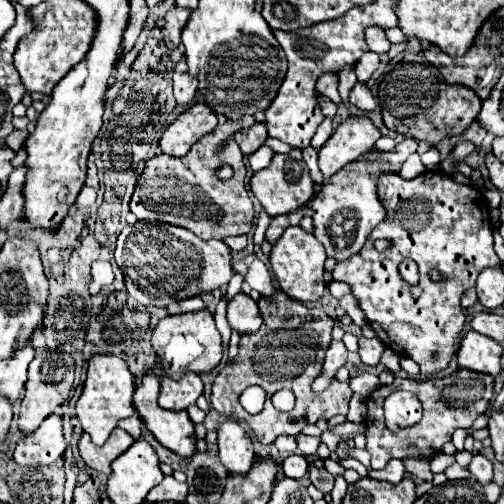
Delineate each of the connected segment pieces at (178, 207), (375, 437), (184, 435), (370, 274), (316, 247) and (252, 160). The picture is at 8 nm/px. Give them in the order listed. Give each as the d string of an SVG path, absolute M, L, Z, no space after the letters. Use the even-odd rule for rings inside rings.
M244 116L240 120L224 120L212 132L208 132L208 136L202 136L202 140L190 148L188 156L176 158L168 154L156 154L146 160L130 200L130 210L134 216L138 220L178 224L192 230L202 240L222 240L226 236L248 234L254 222L254 206L244 188L246 168L234 134L252 126L254 122L256 120L252 116ZM220 164L230 164L234 168L234 176L228 182L220 182L214 176L214 170Z
M456 368L450 376L444 378L428 378L428 380L410 380L410 378L398 378L392 388L404 388L412 390L418 400L422 402L424 416L418 424L402 428L398 432L390 432L384 424L382 416L382 396L372 396L366 400L368 406L368 418L366 418L366 450L372 456L372 468L382 470L390 458L408 458L408 456L424 456L434 458L442 452L442 446L452 440L452 432L456 428L472 426L478 414L488 410L488 404L492 400L492 376L480 376L480 372L468 372L464 368Z
M150 370L148 374L142 376L136 392L134 392L134 408L136 412L142 416L146 428L156 436L156 440L166 446L168 450L172 450L174 454L178 454L180 458L192 458L196 454L196 434L194 434L194 422L190 420L186 410L180 412L168 412L166 408L160 408L158 404L158 390L160 390L160 382L158 376Z
M430 170L412 180L404 180L400 174L384 174L380 176L376 186L378 186L380 202L386 208L386 220L382 220L374 228L368 242L362 246L362 250L356 256L350 256L348 260L336 264L332 276L334 280L342 280L352 286L352 294L358 298L360 308L364 310L376 336L388 348L412 358L420 366L420 372L428 376L446 368L452 354L456 352L456 340L466 320L460 306L462 294L476 284L476 278L484 268L500 264L494 252L490 210L488 210L486 198L474 186L456 184L452 178ZM378 238L390 240L392 250L376 252L374 240ZM404 258L412 258L418 264L420 282L416 286L410 286L408 282L404 282L404 278L398 272L398 266ZM430 270L438 270L444 276L444 280L434 282L430 278Z
M288 226L280 236L280 240L272 244L272 250L270 250L270 268L280 290L298 302L314 302L322 298L326 288L324 260L326 260L324 246L310 232L302 230L302 226Z
M260 146L256 152L252 152L252 156L248 156L248 164L250 164L252 170L262 170L270 164L272 156L274 156L274 152L270 148Z

